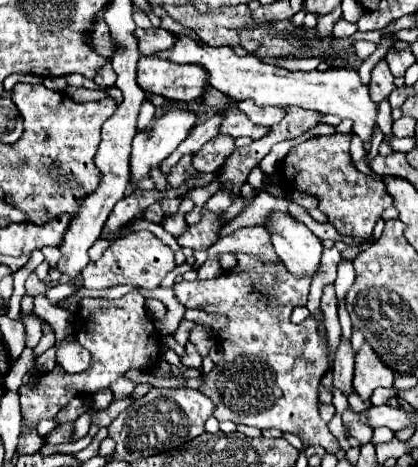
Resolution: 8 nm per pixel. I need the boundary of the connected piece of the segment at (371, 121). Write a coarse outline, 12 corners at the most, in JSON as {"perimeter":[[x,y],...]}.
{"perimeter":[[179,35],[161,57],[259,107],[353,121],[371,143],[377,103],[355,69],[287,71]]}

